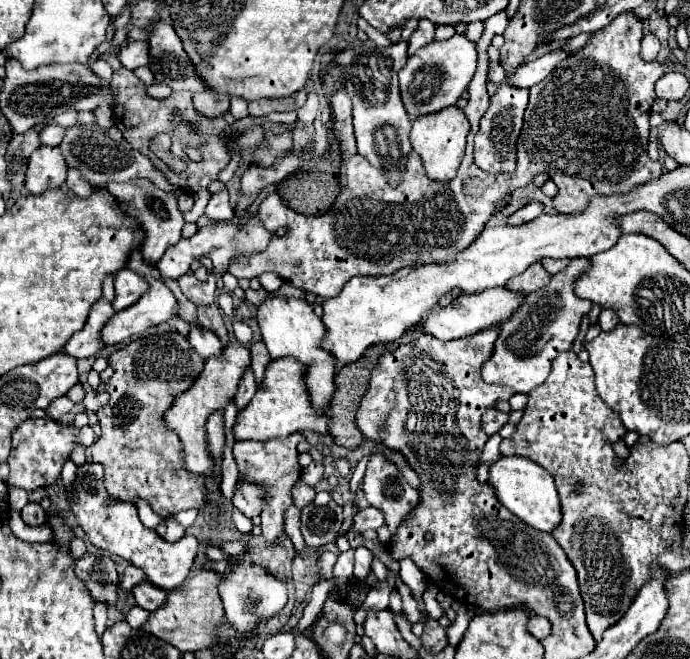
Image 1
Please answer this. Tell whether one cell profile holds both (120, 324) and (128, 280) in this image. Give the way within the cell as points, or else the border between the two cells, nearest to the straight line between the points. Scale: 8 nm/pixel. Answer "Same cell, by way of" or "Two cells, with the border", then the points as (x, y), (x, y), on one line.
Two cells, with the border (116, 312), (128, 309), (145, 293), (149, 292), (149, 283), (139, 274)

